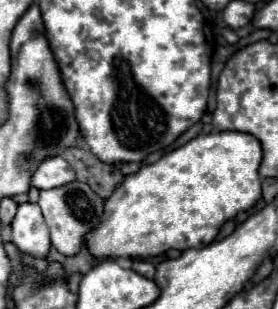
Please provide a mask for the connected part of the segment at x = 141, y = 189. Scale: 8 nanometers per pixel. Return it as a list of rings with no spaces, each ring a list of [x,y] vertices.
[[[220,131],[198,135],[186,145],[162,155],[156,163],[144,165],[136,173],[128,175],[116,193],[104,203],[104,215],[100,225],[88,233],[86,245],[94,257],[158,257],[168,249],[204,247],[214,241],[218,231],[228,219],[234,219],[240,211],[248,211],[258,199],[262,199],[262,185],[258,167],[262,161],[260,141],[250,133]]]

